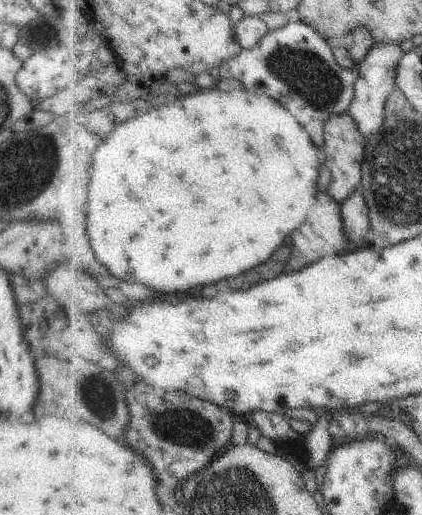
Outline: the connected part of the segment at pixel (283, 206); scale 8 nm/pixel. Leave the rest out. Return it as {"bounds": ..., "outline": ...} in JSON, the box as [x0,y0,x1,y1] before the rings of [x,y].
{"bounds":[88,87,327,294],"outline":[[[216,87],[210,89],[196,89],[198,94],[188,94],[180,99],[154,108],[146,114],[129,120],[122,124],[94,154],[94,174],[90,180],[90,214],[88,214],[88,234],[92,238],[92,246],[96,246],[96,254],[100,262],[104,262],[112,274],[124,280],[140,282],[146,286],[152,286],[156,292],[178,292],[178,294],[190,294],[194,290],[202,290],[208,284],[216,284],[220,280],[226,280],[230,276],[238,276],[246,270],[250,270],[254,264],[264,264],[282,242],[289,242],[296,230],[304,226],[304,222],[311,217],[312,202],[320,202],[318,198],[318,178],[322,168],[322,156],[327,161],[327,151],[320,144],[312,140],[310,130],[300,124],[300,120],[284,106],[278,98],[272,96],[260,96],[254,91],[242,87],[234,92],[220,92]]]}

